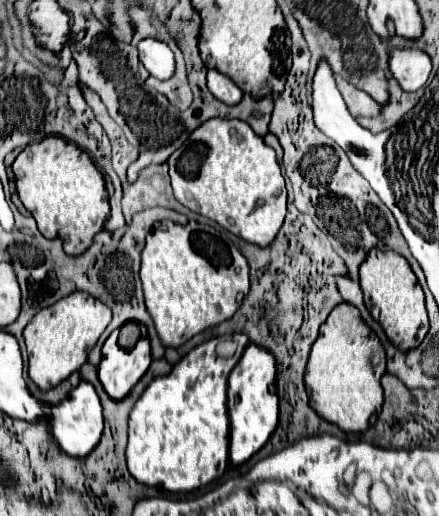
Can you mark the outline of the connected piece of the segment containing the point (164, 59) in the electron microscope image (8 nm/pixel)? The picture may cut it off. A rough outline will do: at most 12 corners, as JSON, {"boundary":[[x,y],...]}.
{"boundary":[[155,38],[137,46],[139,60],[159,80],[175,74],[173,50]]}

